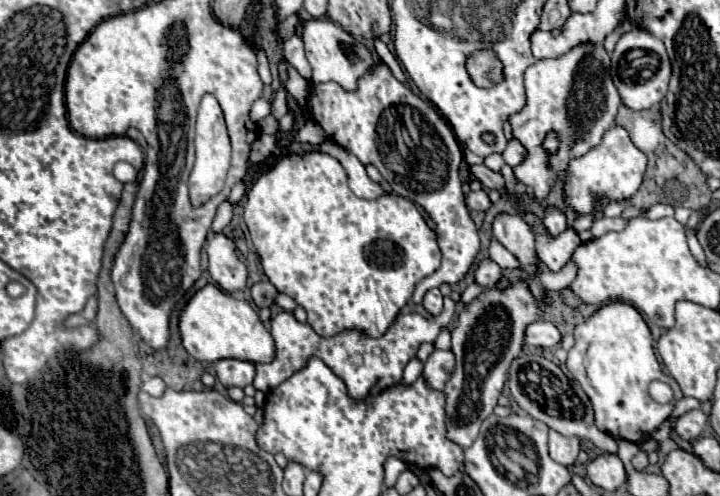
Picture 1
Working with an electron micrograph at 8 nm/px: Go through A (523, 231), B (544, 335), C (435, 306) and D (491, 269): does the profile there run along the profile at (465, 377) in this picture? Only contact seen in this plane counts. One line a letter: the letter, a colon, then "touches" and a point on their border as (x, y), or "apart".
A: touches (508, 250)
B: touches (525, 329)
C: apart
D: touches (496, 263)

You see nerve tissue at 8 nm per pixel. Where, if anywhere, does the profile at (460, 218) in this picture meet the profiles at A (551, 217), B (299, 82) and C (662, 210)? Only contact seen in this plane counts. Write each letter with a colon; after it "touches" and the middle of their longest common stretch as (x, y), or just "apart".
A: apart
B: touches (308, 96)
C: apart

